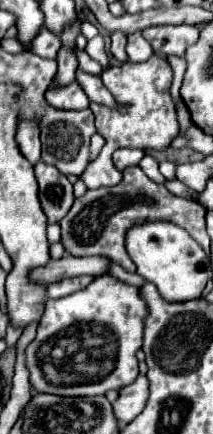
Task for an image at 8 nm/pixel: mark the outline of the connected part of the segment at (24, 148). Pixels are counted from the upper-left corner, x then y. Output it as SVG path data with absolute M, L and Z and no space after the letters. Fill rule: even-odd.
M21 122L17 132L17 144L21 154L31 162L37 164L41 160L41 142L39 142L39 128L35 122Z

